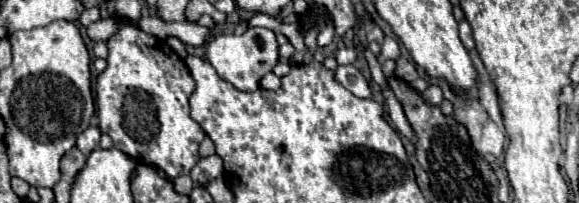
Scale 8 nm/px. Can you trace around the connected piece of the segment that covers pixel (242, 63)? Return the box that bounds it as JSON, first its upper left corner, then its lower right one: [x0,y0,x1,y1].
[206,28,278,92]

